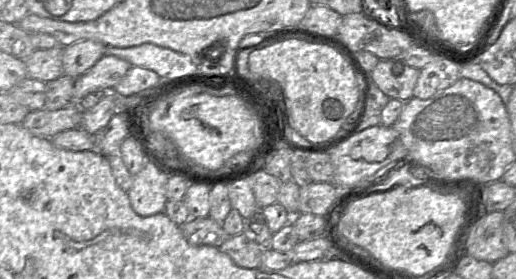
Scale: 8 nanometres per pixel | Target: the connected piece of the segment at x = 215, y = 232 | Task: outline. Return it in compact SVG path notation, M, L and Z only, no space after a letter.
M210 216L204 218L189 218L179 225L185 239L191 245L208 245L219 247L230 236L219 223Z

